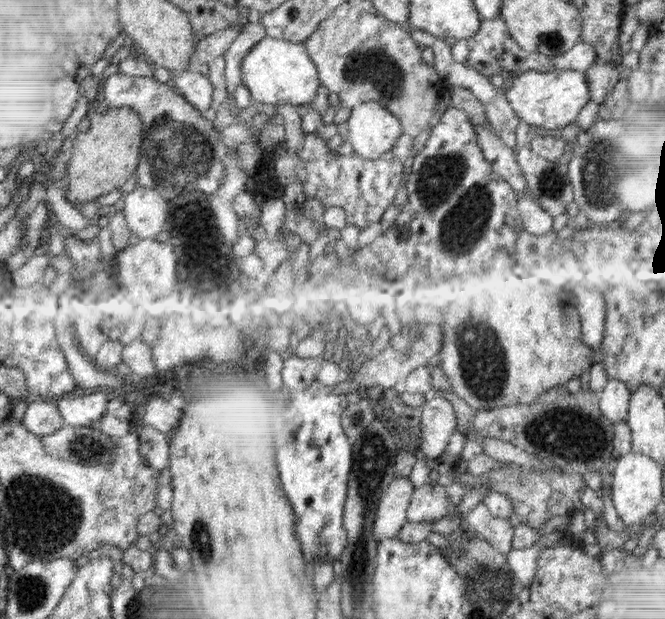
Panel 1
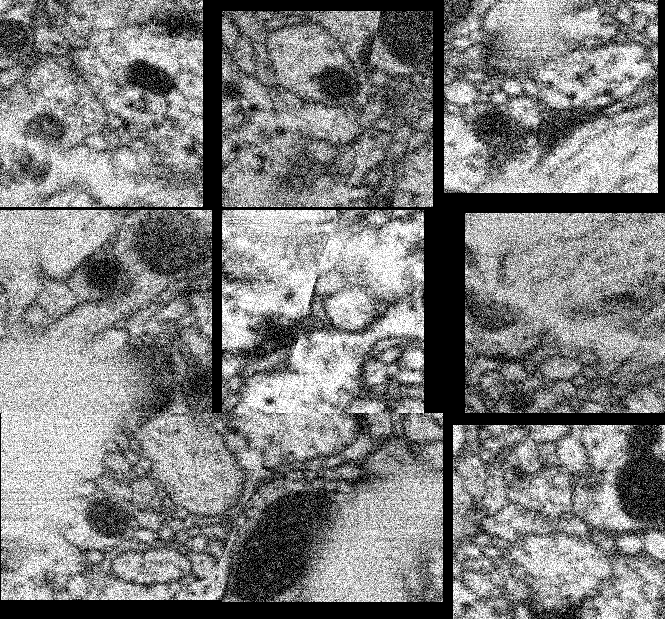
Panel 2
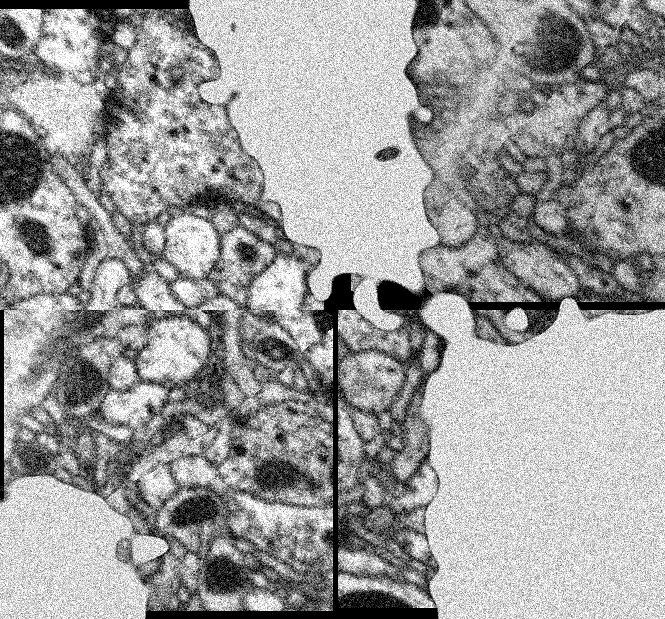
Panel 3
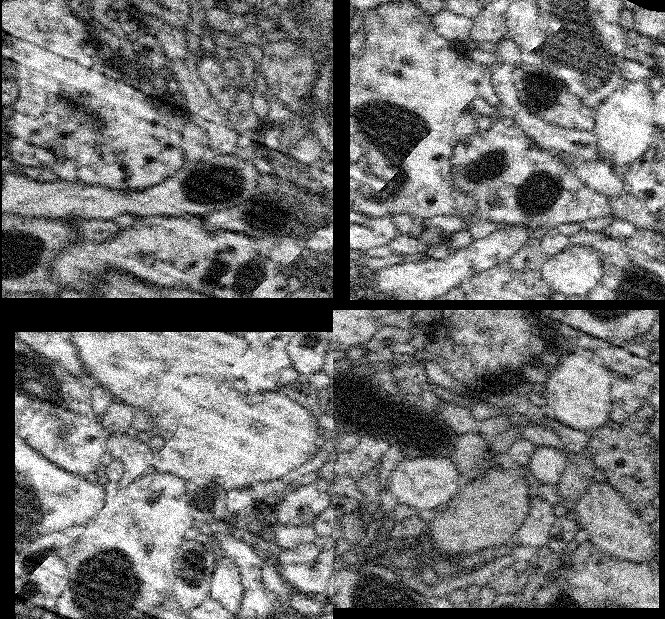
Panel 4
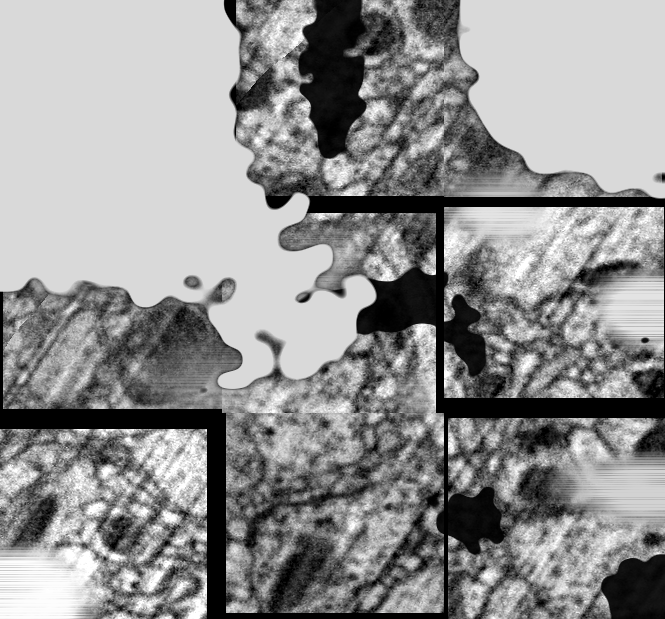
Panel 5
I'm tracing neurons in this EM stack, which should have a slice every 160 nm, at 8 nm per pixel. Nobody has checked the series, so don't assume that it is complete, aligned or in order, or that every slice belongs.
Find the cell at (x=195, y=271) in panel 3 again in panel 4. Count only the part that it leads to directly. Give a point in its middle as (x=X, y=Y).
(x=573, y=272)

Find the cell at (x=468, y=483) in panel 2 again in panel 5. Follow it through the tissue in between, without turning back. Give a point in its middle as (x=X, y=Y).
(x=429, y=343)

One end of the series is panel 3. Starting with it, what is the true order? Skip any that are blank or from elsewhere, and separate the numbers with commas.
3, 4, 1, 5, 2

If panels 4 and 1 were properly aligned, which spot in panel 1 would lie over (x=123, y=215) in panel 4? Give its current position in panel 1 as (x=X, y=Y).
(x=346, y=580)

